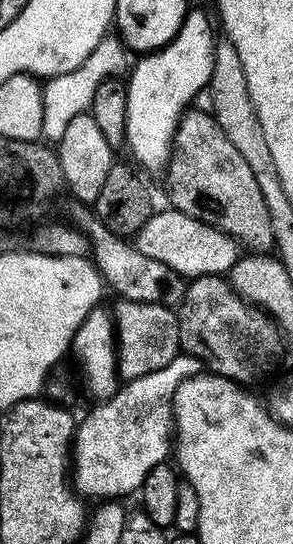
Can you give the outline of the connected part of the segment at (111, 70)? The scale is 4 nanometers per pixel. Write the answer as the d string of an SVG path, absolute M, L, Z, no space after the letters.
M107 34L100 41L86 59L84 65L80 65L71 74L60 74L47 80L42 90L43 99L43 136L52 143L56 143L64 135L65 128L72 118L85 114L91 101L94 100L96 89L105 79L117 76L126 65L127 48L119 36Z

